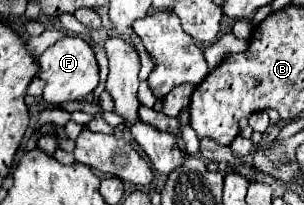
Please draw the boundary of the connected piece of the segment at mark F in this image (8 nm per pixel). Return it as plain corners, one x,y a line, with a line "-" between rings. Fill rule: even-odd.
67,35
59,39
53,47
49,47
39,57
39,67
41,67
39,77
47,83
43,89
43,99
51,105
59,105
63,101
81,101
99,83
99,65
97,65
93,47
77,35

